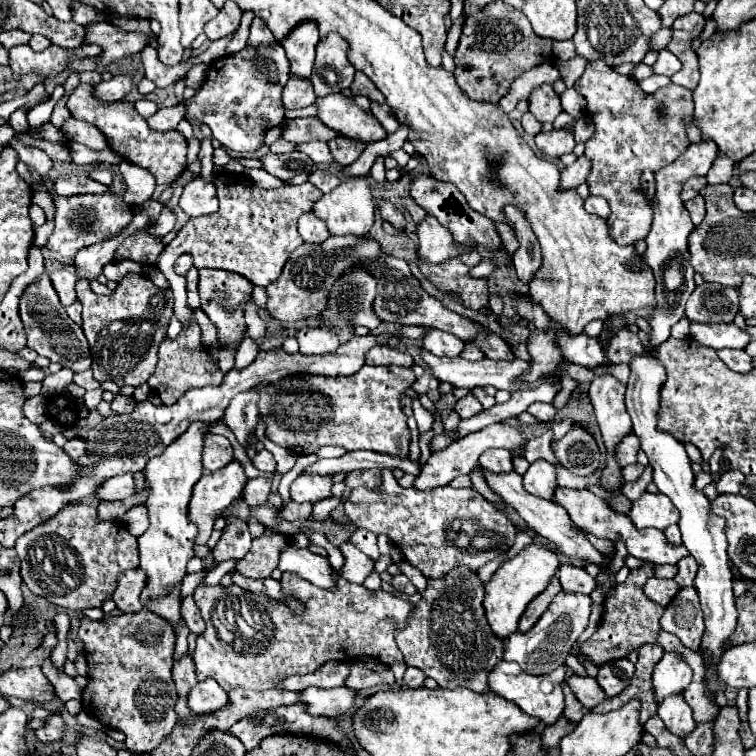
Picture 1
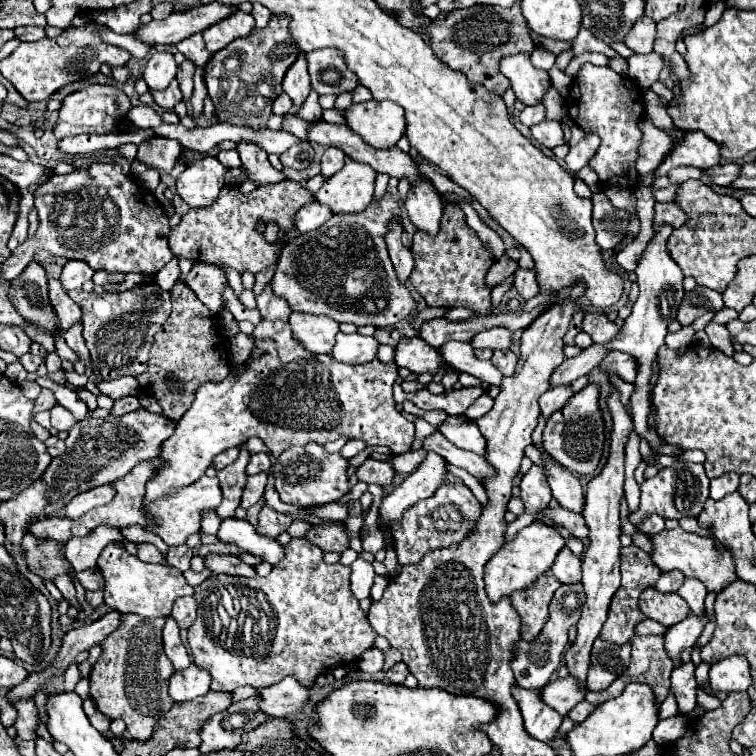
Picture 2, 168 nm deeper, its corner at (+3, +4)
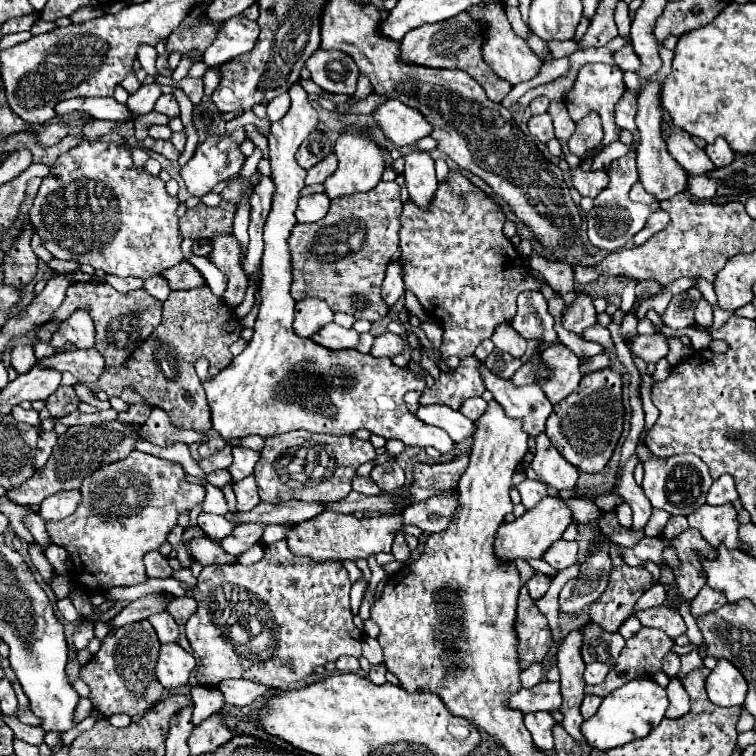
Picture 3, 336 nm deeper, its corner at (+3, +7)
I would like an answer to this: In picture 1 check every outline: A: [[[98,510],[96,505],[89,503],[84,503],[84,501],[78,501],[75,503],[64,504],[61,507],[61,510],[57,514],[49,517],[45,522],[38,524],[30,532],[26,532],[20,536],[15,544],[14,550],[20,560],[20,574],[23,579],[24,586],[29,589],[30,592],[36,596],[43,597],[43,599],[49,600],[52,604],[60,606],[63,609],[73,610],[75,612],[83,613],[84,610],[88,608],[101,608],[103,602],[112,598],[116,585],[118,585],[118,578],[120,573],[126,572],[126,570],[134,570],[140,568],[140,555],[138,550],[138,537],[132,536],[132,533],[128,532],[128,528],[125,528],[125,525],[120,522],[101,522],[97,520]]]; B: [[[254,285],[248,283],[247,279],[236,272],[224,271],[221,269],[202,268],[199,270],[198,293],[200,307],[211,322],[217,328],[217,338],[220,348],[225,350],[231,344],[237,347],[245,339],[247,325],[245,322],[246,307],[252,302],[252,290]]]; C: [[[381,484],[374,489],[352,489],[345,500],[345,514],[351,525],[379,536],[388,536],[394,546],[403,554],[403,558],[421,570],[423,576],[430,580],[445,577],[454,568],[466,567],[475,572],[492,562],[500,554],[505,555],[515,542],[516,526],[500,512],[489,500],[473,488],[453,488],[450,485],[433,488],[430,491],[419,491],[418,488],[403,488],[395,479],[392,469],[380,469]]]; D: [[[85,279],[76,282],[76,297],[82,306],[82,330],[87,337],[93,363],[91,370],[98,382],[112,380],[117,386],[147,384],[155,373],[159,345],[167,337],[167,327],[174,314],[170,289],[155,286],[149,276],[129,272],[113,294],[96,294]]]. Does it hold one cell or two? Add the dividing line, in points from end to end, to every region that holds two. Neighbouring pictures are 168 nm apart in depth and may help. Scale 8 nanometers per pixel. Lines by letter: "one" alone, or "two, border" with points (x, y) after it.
A: one
B: one
C: one
D: one

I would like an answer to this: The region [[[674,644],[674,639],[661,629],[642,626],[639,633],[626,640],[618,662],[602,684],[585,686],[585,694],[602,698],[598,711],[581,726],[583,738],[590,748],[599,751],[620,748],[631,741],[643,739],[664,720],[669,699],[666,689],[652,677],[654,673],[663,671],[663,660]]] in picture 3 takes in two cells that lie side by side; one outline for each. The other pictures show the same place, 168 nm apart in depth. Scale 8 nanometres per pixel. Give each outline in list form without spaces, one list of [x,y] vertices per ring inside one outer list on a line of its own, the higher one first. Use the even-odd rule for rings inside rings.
[[[642,626],[639,633],[635,633],[630,639],[626,640],[618,662],[608,672],[608,676],[602,681],[602,684],[596,686],[586,685],[585,694],[603,698],[628,683],[628,681],[632,681],[632,679],[652,679],[654,673],[663,671],[663,660],[667,657],[667,653],[671,651],[670,649],[672,649],[674,644],[674,639],[661,629]]]
[[[632,679],[602,698],[601,705],[590,719],[582,722],[581,732],[590,748],[608,751],[631,741],[643,739],[664,720],[669,699],[666,689],[653,679]]]

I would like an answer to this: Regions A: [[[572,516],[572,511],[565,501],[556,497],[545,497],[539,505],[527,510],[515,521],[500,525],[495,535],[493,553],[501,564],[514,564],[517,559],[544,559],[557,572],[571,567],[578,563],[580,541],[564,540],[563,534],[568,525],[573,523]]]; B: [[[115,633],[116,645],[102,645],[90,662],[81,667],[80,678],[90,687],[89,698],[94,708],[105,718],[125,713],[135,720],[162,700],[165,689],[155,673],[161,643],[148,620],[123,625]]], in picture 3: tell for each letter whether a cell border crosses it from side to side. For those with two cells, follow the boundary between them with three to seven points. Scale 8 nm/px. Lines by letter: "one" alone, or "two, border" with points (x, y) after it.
A: two, border (562, 538), (559, 538), (543, 554), (543, 558)
B: one

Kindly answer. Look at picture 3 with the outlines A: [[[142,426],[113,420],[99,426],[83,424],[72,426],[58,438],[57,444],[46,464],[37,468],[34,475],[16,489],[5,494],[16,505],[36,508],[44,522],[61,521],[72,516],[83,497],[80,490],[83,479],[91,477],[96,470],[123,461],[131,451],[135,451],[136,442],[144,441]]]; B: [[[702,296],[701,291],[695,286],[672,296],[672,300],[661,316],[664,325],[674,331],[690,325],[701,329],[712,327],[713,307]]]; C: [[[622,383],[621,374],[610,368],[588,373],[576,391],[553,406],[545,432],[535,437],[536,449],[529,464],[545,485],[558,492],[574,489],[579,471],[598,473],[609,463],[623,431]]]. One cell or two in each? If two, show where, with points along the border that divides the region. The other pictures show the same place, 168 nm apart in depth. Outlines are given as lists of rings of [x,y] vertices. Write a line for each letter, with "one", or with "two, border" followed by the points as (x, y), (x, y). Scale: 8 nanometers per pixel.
A: two, border (78, 490), (70, 489), (56, 492), (35, 507)
B: two, border (702, 297), (695, 306), (694, 320), (696, 325)
C: two, border (545, 432), (545, 435), (556, 450), (579, 470)

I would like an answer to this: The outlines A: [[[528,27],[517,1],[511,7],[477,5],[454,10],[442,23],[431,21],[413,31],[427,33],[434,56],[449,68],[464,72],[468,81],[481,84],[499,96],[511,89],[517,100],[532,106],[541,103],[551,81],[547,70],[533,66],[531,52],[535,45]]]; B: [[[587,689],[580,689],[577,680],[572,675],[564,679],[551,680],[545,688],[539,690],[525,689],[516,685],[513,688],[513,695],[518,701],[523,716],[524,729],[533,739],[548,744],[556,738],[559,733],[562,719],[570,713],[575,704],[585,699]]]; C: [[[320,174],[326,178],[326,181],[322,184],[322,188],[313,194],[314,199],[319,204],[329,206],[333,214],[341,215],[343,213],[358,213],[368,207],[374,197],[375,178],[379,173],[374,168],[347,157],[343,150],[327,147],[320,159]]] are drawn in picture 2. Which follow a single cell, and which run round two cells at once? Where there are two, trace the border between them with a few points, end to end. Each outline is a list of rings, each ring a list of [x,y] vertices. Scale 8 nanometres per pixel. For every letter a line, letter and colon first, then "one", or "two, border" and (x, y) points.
A: two, border (530, 53), (505, 55), (499, 61), (499, 71), (511, 88)
B: two, border (541, 689), (539, 692), (540, 698), (563, 716)
C: two, border (347, 157), (341, 167), (326, 179)

